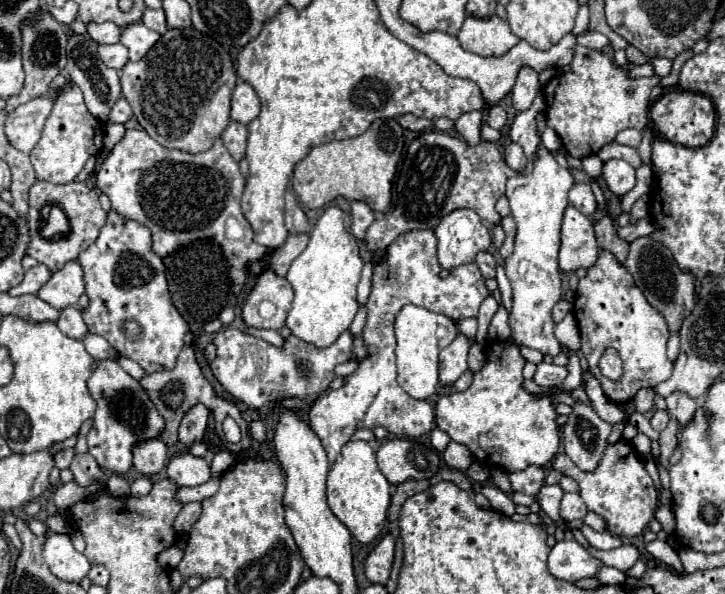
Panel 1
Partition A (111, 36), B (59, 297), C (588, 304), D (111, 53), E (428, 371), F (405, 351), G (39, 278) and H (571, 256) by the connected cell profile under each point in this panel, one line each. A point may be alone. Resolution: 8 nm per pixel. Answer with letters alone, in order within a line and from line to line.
A
B
C
D
E F
G
H

